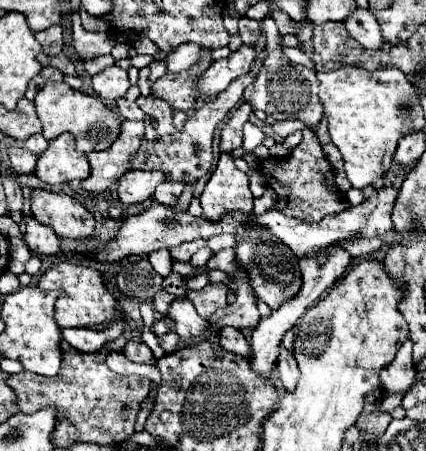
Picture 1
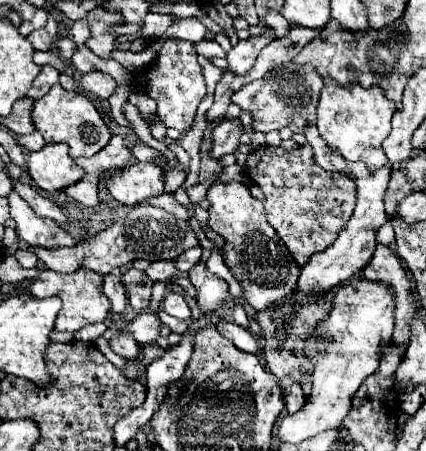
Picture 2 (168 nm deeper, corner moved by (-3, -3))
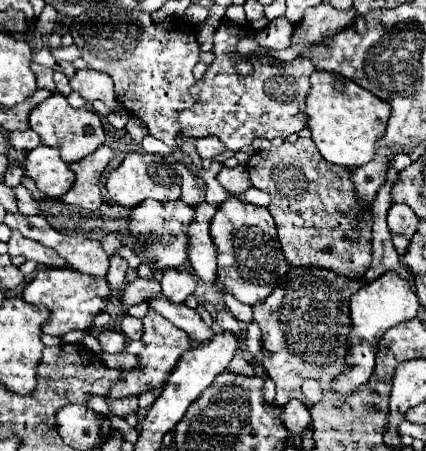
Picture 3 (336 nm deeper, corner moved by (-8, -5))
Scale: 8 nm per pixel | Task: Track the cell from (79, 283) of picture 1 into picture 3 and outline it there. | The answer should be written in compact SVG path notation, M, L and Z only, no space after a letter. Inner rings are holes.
M40 268L32 282L22 292L22 298L30 304L44 304L52 316L44 324L44 332L50 336L64 336L72 330L90 330L94 318L106 308L110 286L104 276L90 276L76 272L74 268Z

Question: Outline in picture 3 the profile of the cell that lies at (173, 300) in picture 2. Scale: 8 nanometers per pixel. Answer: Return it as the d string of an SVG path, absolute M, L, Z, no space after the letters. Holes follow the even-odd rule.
M170 268L162 276L162 292L172 304L182 304L190 294L196 290L196 278L188 272L180 272L176 268Z

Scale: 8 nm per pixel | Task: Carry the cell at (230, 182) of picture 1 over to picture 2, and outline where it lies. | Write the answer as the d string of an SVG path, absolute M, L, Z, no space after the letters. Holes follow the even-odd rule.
M241 182L213 184L207 192L207 200L211 202L209 228L217 232L221 238L225 238L223 258L225 264L231 268L231 274L239 280L243 288L243 298L255 310L265 310L289 296L297 286L299 266L293 262L289 250L283 246L277 232L267 222L263 202L255 200L249 194L249 188ZM253 232L261 234L263 238L249 238Z

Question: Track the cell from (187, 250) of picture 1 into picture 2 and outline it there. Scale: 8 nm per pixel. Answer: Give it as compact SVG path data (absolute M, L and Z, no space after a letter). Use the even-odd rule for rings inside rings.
M161 260L161 262L153 262L153 264L151 264L151 266L145 270L145 274L147 274L147 278L149 278L151 282L157 282L157 280L165 282L165 280L167 280L167 278L171 278L175 272L177 272L177 270L175 270L173 260Z

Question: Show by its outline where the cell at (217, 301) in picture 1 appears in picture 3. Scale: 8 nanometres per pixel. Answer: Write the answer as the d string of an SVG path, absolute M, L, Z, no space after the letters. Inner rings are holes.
M202 202L200 206L196 206L196 214L188 230L188 260L194 268L194 274L208 284L216 284L216 244L212 244L210 236L210 222L216 214L216 208L218 204L210 202Z

